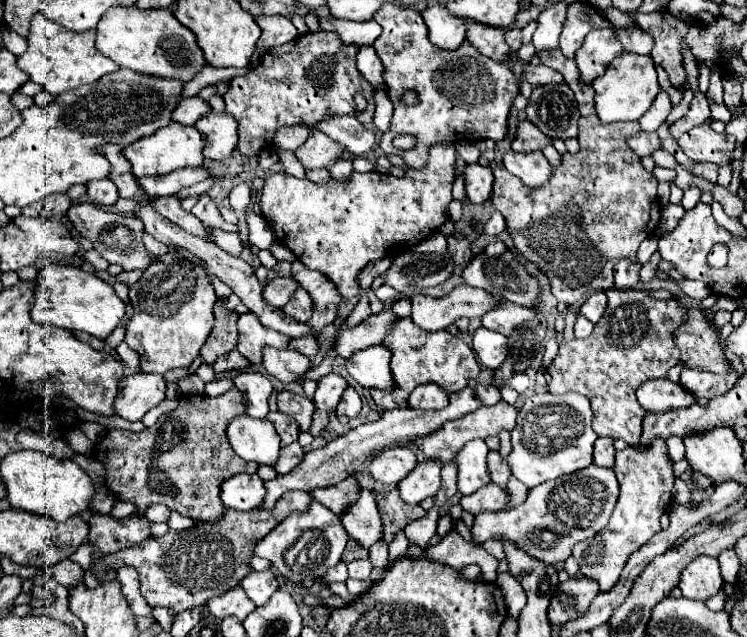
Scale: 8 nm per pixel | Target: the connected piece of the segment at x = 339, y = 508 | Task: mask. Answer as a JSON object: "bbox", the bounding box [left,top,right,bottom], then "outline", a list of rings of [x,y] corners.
{"bbox":[311,477,359,515],"outline":[[[347,477],[341,485],[337,483],[335,487],[329,487],[329,489],[317,489],[311,495],[315,501],[327,505],[337,515],[341,515],[345,511],[345,507],[357,499],[357,493],[359,493],[359,485],[351,477]]]}

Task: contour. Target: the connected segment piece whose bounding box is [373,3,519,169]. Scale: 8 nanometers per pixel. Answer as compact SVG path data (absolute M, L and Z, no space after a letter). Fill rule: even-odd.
M385 3L373 19L383 27L383 33L377 37L373 47L385 67L387 95L399 99L403 91L413 89L421 99L413 111L393 113L391 127L381 137L381 149L387 155L395 153L411 169L419 169L425 163L429 147L437 141L475 143L479 139L501 141L505 137L507 115L519 93L519 81L507 65L481 55L467 41L457 51L441 51L429 43L427 27L415 9ZM397 135L413 135L417 139L415 147L411 151L397 149L393 145Z

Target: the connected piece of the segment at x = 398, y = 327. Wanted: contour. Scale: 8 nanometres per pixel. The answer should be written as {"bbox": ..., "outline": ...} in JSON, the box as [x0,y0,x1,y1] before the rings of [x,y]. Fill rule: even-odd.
{"bbox":[371,317,479,411],"outline":[[[409,317],[395,319],[393,327],[389,329],[389,335],[381,341],[391,351],[391,375],[393,375],[393,391],[381,391],[373,389],[371,399],[381,411],[395,409],[395,407],[407,407],[409,393],[421,385],[421,383],[439,383],[447,393],[459,391],[467,385],[469,379],[475,379],[479,375],[479,363],[473,357],[471,347],[461,339],[453,337],[447,331],[435,331],[427,333],[421,331]]]}

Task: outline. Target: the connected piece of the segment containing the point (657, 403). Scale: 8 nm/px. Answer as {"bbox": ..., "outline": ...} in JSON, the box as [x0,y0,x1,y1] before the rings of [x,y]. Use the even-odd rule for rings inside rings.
{"bbox":[637,379,695,413],"outline":[[[651,379],[637,389],[637,399],[645,411],[665,413],[667,409],[681,409],[695,403],[695,395],[689,395],[681,383],[669,379]]]}

